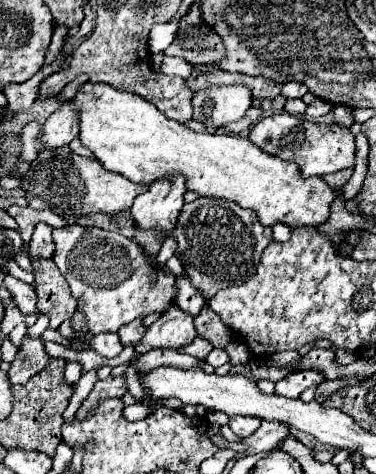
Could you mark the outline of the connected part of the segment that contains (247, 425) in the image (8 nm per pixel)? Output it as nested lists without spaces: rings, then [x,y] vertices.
[[[233,416],[231,418],[231,422],[229,422],[229,426],[231,426],[231,430],[237,434],[237,436],[243,436],[243,438],[247,438],[247,436],[251,436],[257,428],[259,428],[259,418],[255,418],[255,416]]]

